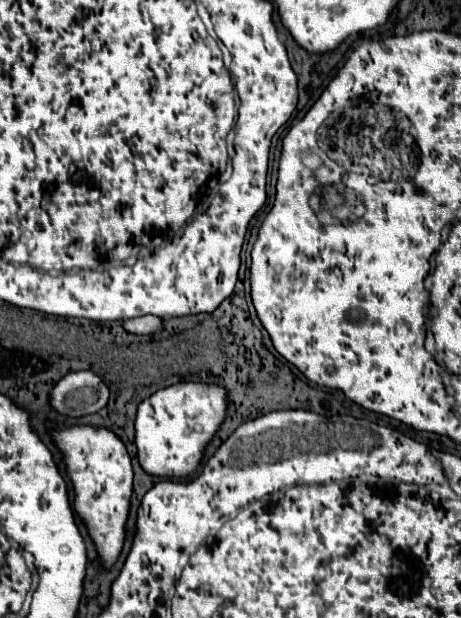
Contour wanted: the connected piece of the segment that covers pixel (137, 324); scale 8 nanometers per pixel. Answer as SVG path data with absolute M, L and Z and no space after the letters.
M143 316L143 318L135 318L135 320L125 320L123 328L129 330L131 334L151 334L161 328L161 322L163 322L161 318Z

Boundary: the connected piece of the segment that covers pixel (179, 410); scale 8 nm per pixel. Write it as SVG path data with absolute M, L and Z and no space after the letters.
M179 382L175 386L157 390L153 396L143 400L135 420L135 444L137 456L147 474L153 476L187 476L199 464L203 450L221 426L227 410L225 388L215 384Z

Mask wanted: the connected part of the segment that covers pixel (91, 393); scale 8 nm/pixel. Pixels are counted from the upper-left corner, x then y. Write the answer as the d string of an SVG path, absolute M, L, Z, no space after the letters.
M91 370L63 376L49 392L49 406L67 418L99 412L109 400L107 384Z

